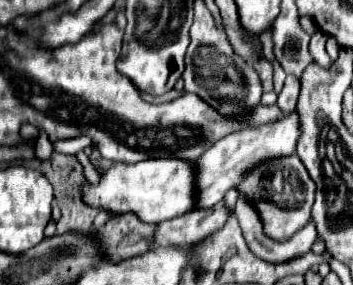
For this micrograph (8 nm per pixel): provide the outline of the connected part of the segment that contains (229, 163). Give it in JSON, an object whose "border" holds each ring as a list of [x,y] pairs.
{"border":[[[292,112],[278,122],[232,132],[226,138],[218,140],[210,150],[206,150],[196,160],[196,168],[198,168],[196,186],[198,186],[198,198],[200,198],[198,208],[212,208],[214,204],[218,204],[224,198],[224,194],[232,186],[236,186],[238,180],[242,180],[242,172],[258,164],[258,160],[270,160],[270,158],[282,158],[282,156],[294,154],[298,136],[300,136],[300,122],[298,122],[298,114]]]}

